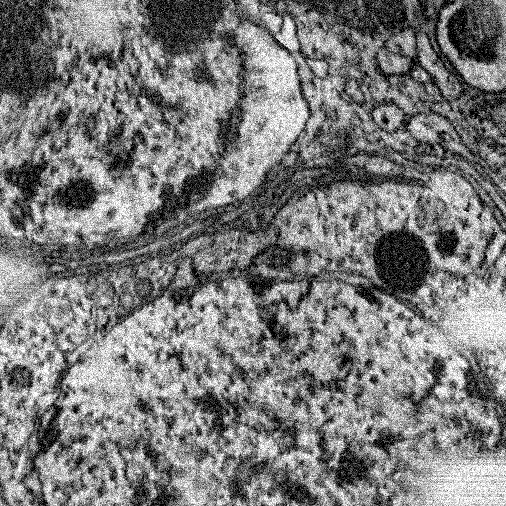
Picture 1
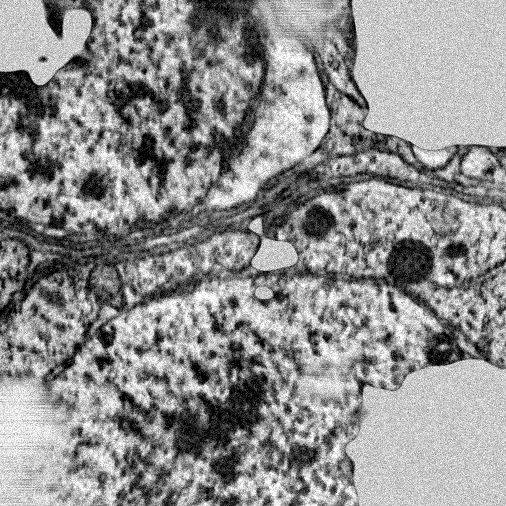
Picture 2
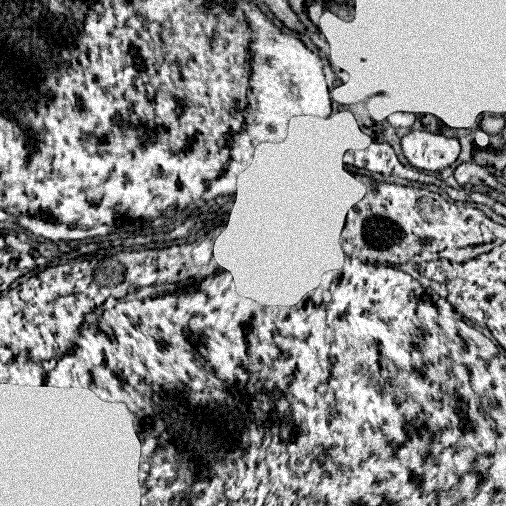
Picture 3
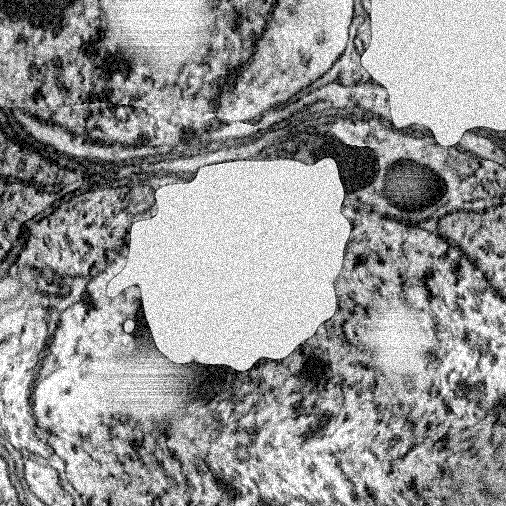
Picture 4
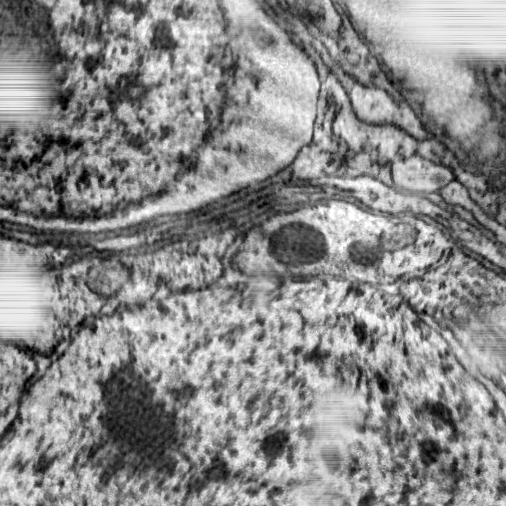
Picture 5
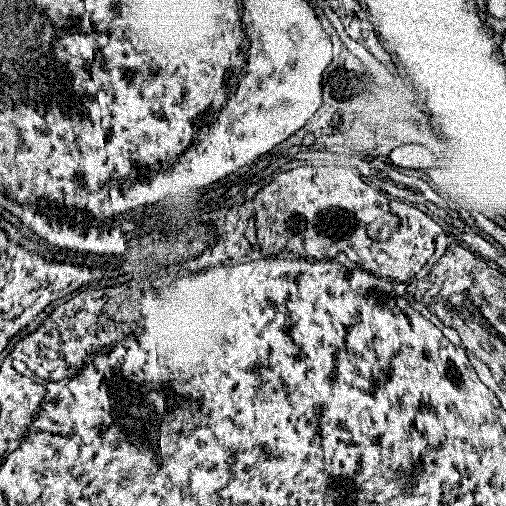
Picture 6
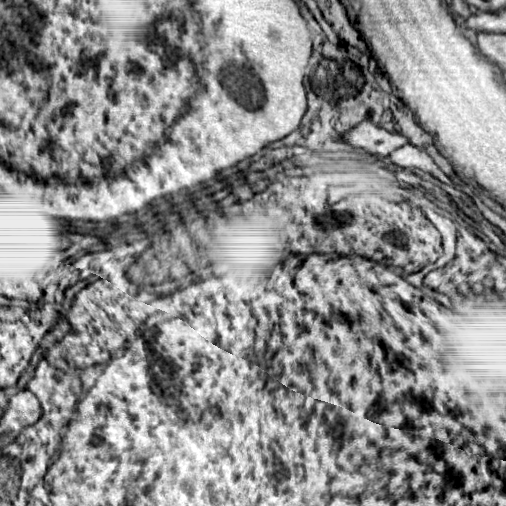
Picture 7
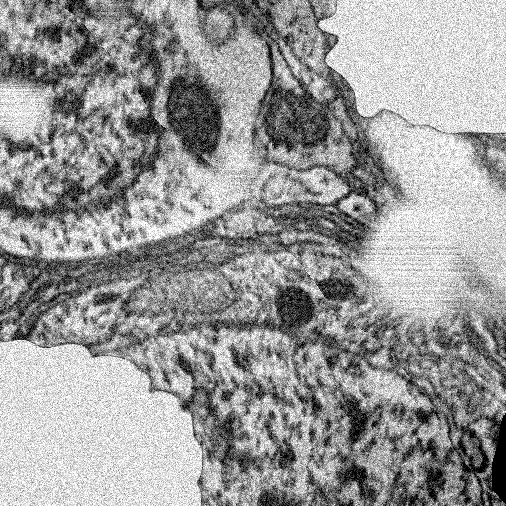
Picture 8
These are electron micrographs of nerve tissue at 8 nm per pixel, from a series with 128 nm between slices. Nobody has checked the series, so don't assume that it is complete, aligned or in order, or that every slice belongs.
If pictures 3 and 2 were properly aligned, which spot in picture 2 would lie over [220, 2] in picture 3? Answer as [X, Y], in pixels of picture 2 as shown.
[233, 4]

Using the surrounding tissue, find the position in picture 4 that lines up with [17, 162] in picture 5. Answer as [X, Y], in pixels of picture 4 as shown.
[47, 69]

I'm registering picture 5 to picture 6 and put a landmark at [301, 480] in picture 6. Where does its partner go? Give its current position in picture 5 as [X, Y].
[287, 501]

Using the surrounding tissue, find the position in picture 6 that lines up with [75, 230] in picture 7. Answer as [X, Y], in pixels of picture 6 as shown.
[90, 264]

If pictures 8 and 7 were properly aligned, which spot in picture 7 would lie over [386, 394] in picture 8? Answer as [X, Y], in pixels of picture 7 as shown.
[434, 324]

